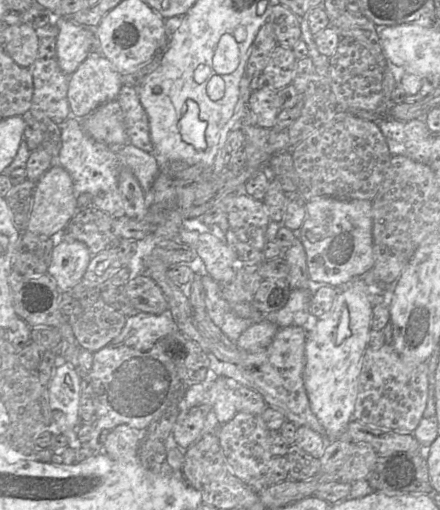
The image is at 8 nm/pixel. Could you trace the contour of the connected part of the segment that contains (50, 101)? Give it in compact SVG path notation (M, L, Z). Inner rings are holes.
M50 25L36 31L40 38L38 56L28 68L34 86L31 109L42 111L61 125L72 116L67 97L70 76L64 74L58 65L56 26Z

